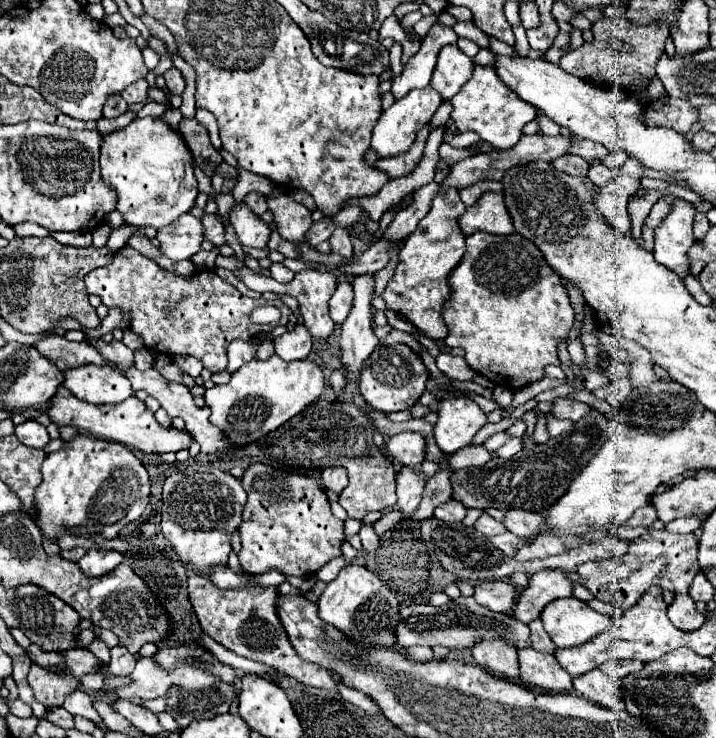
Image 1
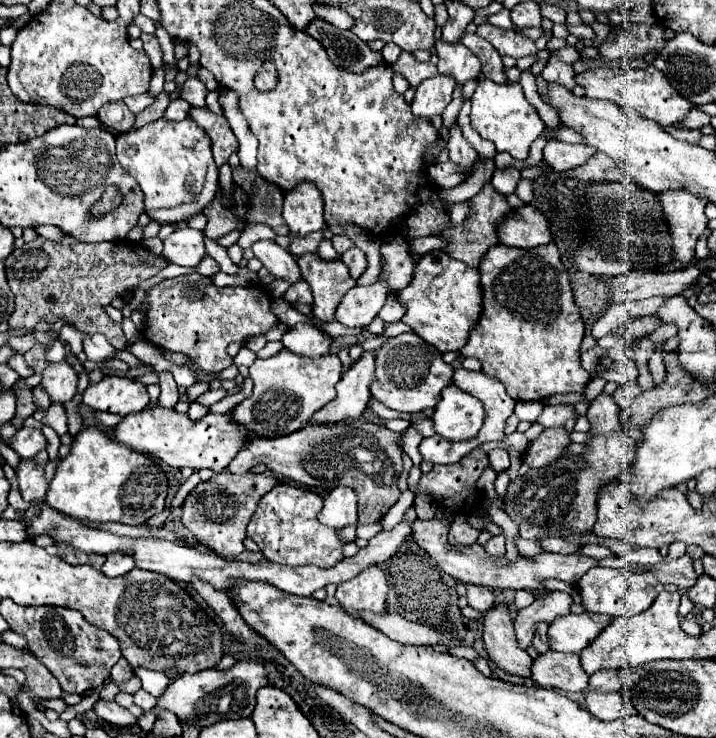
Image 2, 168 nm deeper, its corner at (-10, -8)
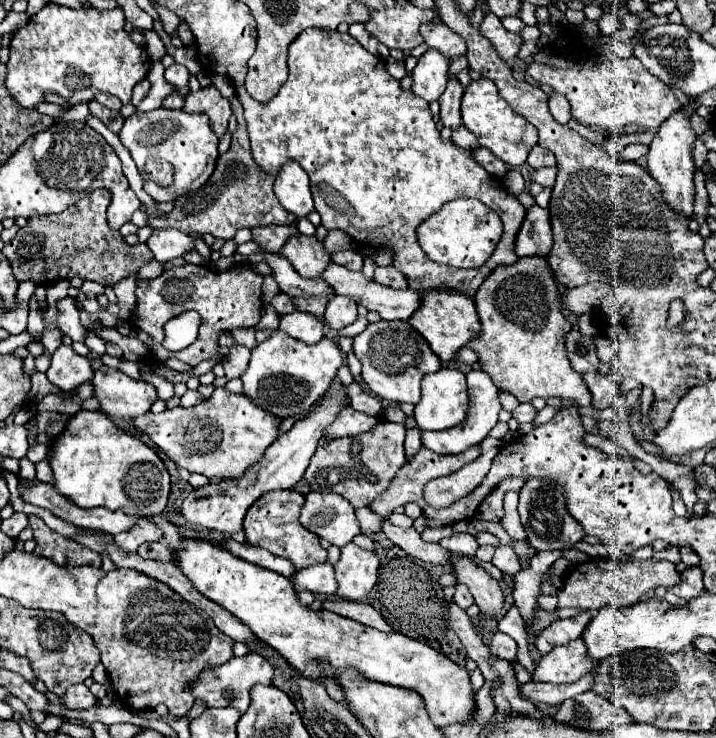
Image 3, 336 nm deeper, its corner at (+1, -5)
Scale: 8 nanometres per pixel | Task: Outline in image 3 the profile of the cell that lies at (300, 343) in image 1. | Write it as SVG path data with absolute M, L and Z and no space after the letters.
M293 311L289 315L283 315L279 329L285 331L289 337L307 345L319 343L323 339L323 323L317 317L303 311Z

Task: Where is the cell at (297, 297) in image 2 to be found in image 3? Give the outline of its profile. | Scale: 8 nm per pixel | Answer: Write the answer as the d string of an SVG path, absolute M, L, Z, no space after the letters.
M277 293L277 295L271 299L271 305L275 307L275 311L277 311L279 315L287 315L287 313L297 311L297 307L293 305L293 297L291 297L291 295L285 295L285 293Z

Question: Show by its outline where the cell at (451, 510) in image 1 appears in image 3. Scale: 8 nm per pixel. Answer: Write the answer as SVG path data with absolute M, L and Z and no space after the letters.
M453 533L449 537L443 537L439 541L441 547L445 547L447 551L455 553L455 555L475 555L477 551L477 543L475 543L475 537L471 533Z

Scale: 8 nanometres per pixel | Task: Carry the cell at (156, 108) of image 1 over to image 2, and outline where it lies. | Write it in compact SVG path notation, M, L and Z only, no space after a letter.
M176 98L170 102L170 106L166 108L164 112L164 118L166 120L184 120L188 116L188 110L190 110L190 104L182 98Z

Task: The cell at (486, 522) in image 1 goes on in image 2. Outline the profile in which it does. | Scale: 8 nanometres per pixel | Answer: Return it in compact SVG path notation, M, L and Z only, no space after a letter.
M494 536L490 542L484 546L488 554L492 556L504 556L504 536Z

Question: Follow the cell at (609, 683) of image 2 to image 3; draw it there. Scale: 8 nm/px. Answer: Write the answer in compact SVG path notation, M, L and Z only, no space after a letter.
M589 671L587 675L583 675L581 681L569 683L569 685L553 685L553 683L525 683L521 685L521 693L527 699L533 699L537 703L549 703L549 705L557 705L563 703L565 699L571 699L579 693L585 693L593 687L593 671Z

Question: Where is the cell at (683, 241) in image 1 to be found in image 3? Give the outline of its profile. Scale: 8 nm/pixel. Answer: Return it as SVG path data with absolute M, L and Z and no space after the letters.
M681 111L671 115L657 131L653 143L649 145L649 155L647 155L647 171L653 175L653 179L659 185L659 191L673 207L675 213L681 213L685 217L693 215L693 197L695 197L695 185L693 185L693 157L691 157L691 147L695 143L695 133L689 127L689 117L685 117Z

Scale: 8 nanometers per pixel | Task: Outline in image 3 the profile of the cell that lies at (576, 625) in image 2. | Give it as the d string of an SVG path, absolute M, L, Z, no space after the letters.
M581 611L579 615L569 617L569 619L557 619L549 627L545 627L539 633L539 637L535 637L535 647L539 649L541 655L545 655L555 645L567 645L569 641L581 637L581 633L589 625L589 621L591 621L589 611Z

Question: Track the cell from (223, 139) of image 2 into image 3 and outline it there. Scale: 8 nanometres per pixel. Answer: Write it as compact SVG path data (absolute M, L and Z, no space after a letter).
M205 87L197 93L185 97L183 111L187 113L205 113L209 117L211 131L221 139L227 131L227 121L231 117L231 105L225 101L215 87Z

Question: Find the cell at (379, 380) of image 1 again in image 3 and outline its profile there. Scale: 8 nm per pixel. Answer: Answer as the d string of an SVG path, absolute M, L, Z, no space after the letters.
M379 321L367 325L363 333L353 339L353 353L363 365L363 381L373 395L389 403L417 403L421 397L421 379L427 373L437 373L443 363L431 351L427 341L407 321Z

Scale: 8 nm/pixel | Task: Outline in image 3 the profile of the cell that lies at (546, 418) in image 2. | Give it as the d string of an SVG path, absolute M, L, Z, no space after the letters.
M521 403L521 405L513 411L513 417L515 417L519 423L533 423L535 417L537 417L537 409L535 409L531 403Z

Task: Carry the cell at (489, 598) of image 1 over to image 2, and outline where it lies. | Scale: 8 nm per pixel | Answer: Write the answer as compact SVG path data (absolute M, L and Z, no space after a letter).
M470 584L466 598L468 598L468 604L472 608L480 610L480 612L486 612L486 610L490 610L494 606L494 594L486 586L474 586L474 584Z

